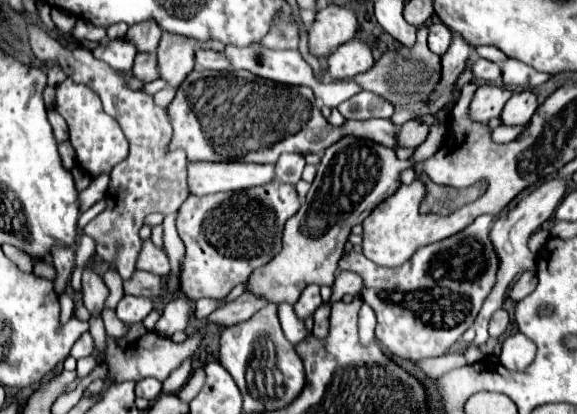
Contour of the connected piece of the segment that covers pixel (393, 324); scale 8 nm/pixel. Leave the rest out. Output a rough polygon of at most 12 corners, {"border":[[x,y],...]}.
{"border":[[492,215],[378,267],[350,251],[376,339],[414,361],[472,327],[500,257]]}

